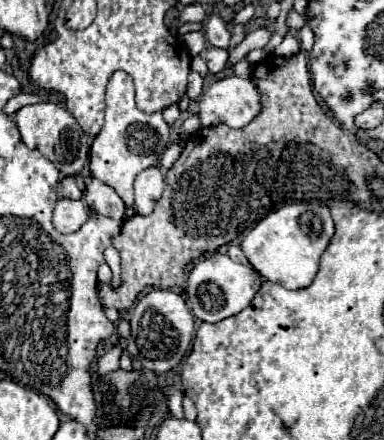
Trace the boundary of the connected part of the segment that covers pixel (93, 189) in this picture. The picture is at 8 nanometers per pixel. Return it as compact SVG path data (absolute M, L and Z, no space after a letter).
M95 178L91 180L91 184L85 190L85 202L93 212L97 212L101 216L109 216L115 220L123 220L123 216L125 216L125 204L117 196L117 192L111 186L107 186Z

